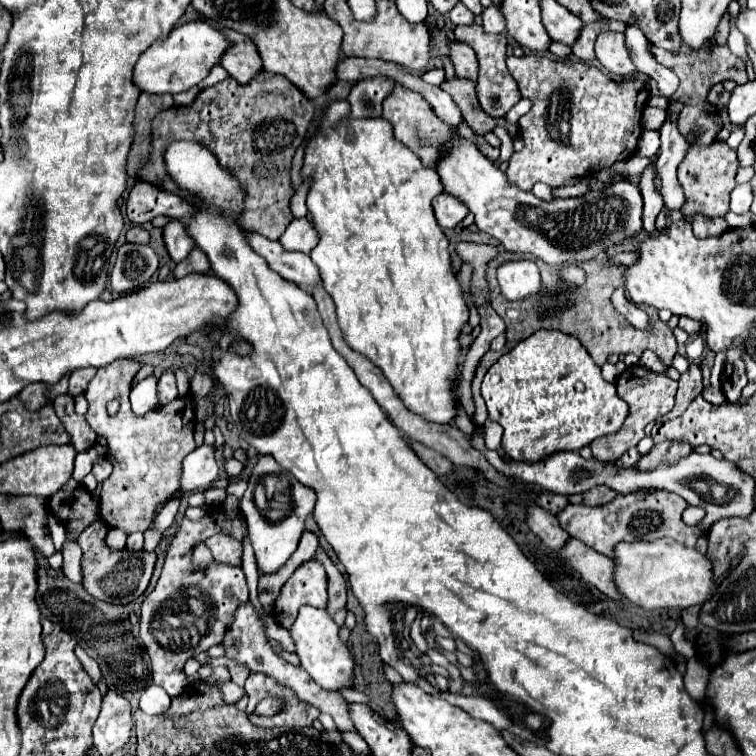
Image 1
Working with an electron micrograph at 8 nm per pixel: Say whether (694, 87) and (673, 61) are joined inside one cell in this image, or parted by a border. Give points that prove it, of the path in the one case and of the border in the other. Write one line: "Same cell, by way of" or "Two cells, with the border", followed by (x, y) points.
Same cell, by way of (697, 83)

